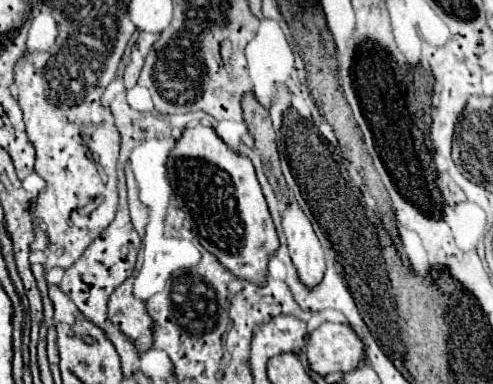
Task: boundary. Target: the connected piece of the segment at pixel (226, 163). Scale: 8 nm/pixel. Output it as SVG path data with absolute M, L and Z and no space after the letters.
M196 125L190 129L184 129L182 139L174 145L168 157L168 177L176 195L176 201L180 209L188 215L192 233L198 237L200 245L216 255L216 259L222 263L226 271L232 275L246 279L250 283L256 283L258 287L266 285L268 277L268 259L278 251L280 241L278 233L274 229L270 211L266 207L266 199L262 195L260 183L254 173L254 165L248 157L236 155L218 135L212 127Z

